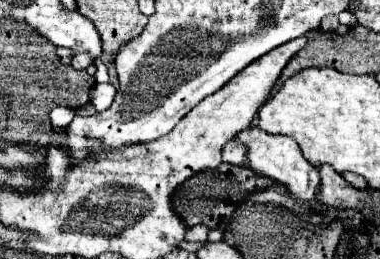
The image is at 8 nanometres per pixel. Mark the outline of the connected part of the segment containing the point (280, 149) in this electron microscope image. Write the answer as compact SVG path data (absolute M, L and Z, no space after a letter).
M247 127L243 129L241 133L237 133L233 137L233 141L241 143L247 147L247 161L249 161L249 167L255 171L255 173L261 173L265 177L271 177L279 183L283 183L291 195L299 201L311 201L311 203L319 203L317 201L317 185L319 185L319 173L315 171L315 167L305 161L299 145L291 139L291 137L285 137L285 135L271 135L271 133L265 133L257 127Z

